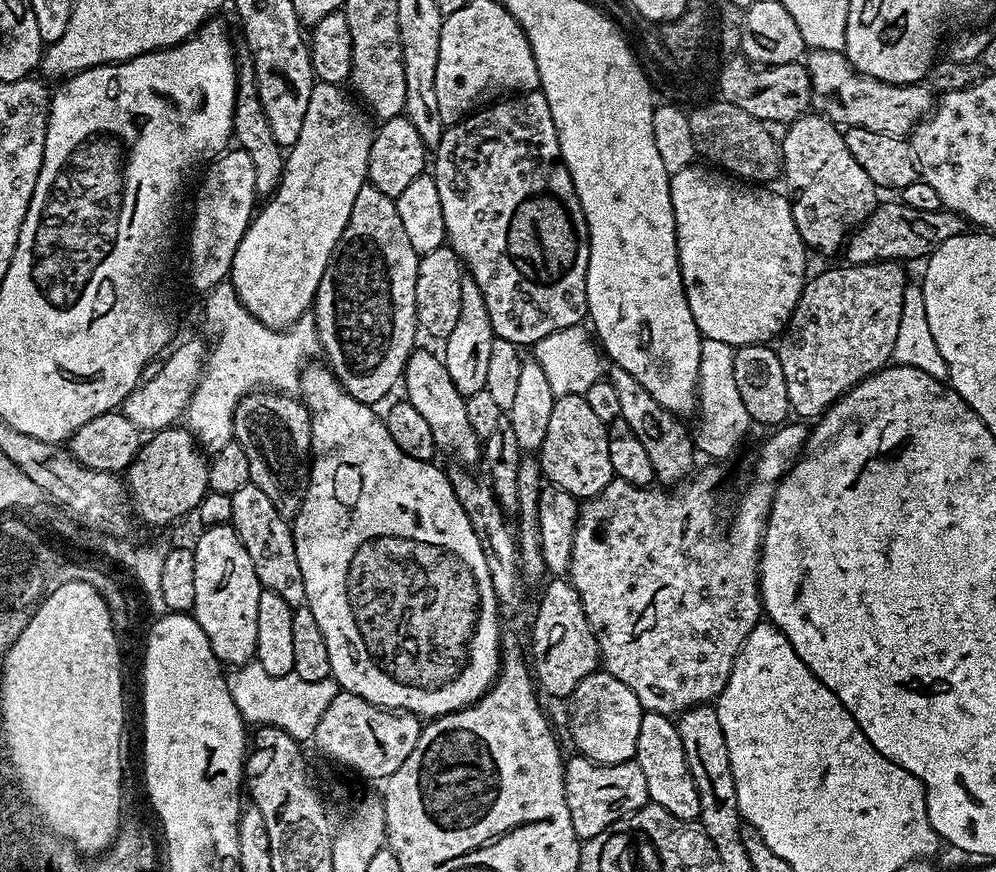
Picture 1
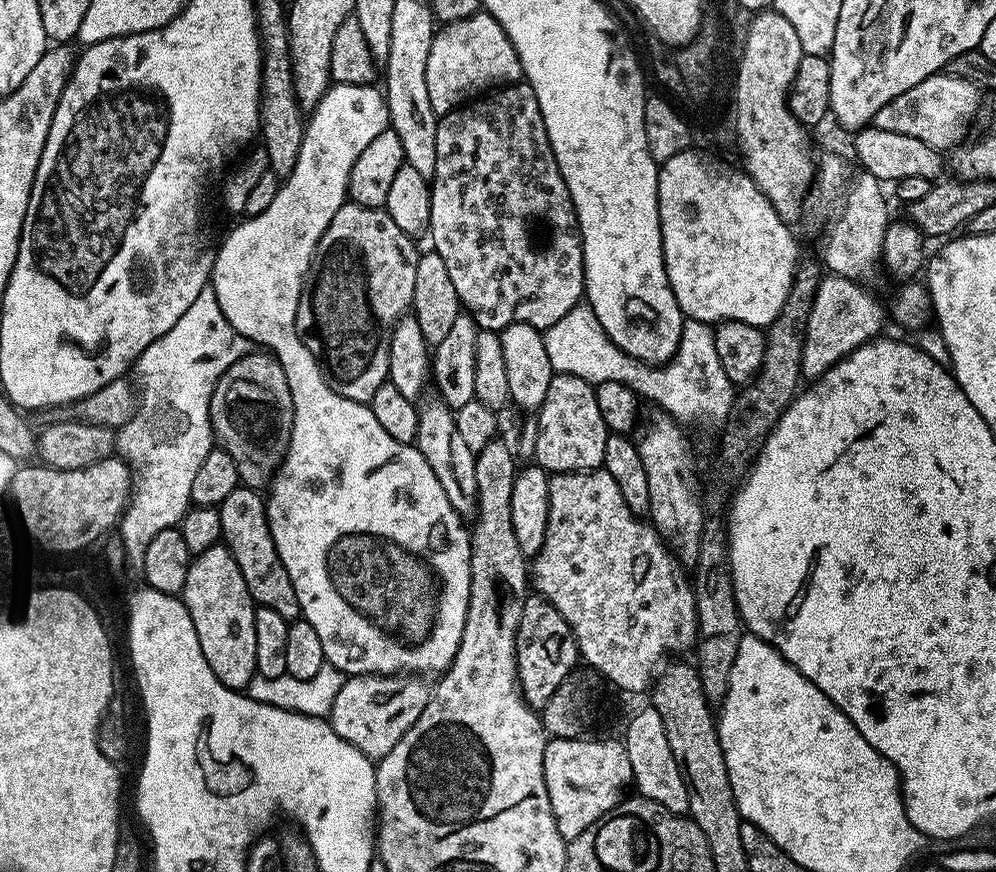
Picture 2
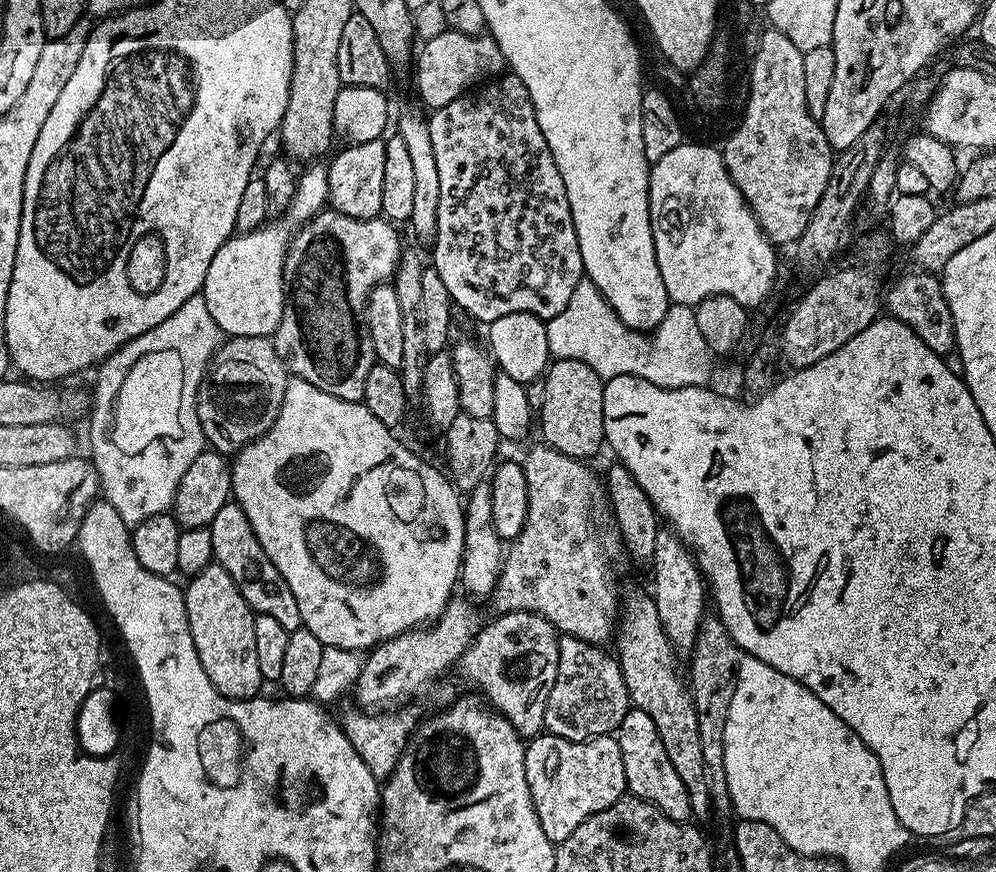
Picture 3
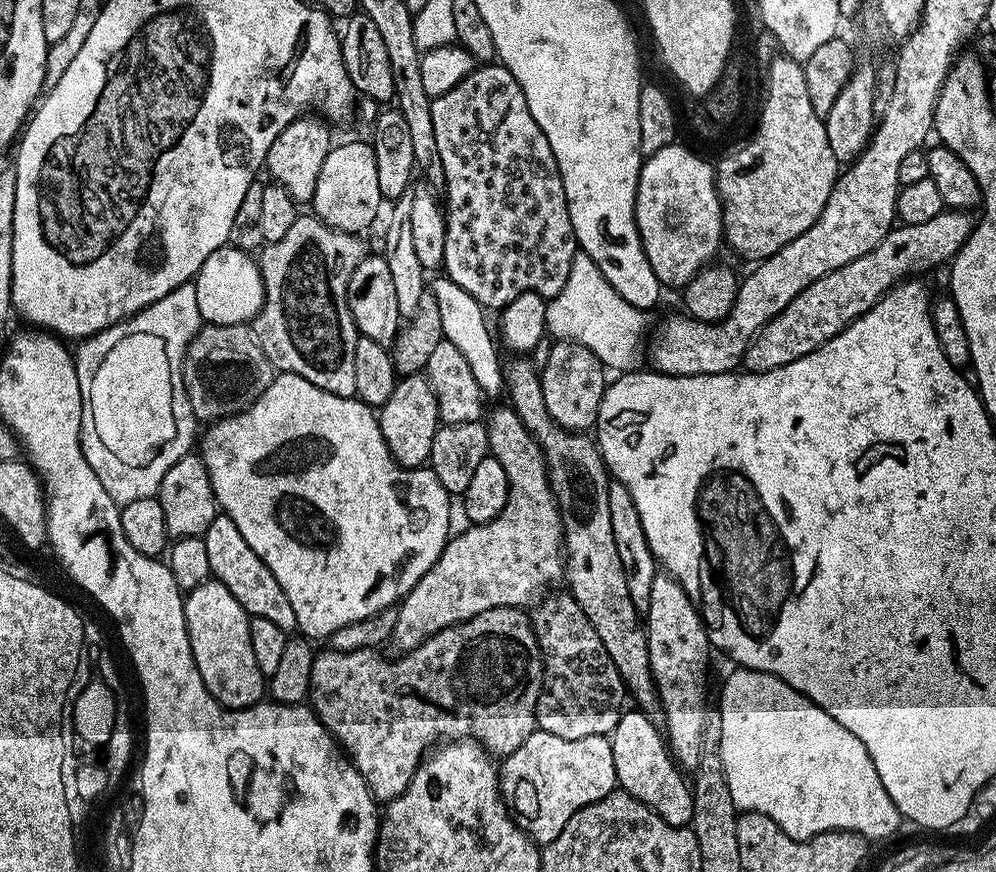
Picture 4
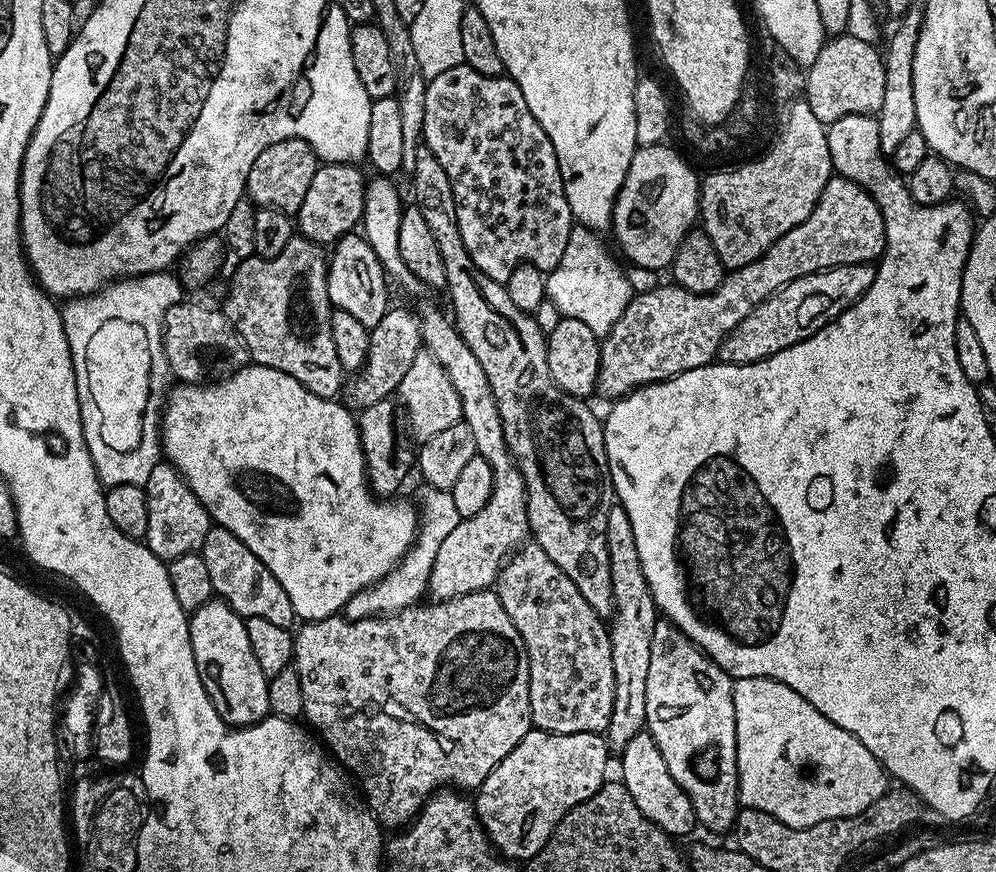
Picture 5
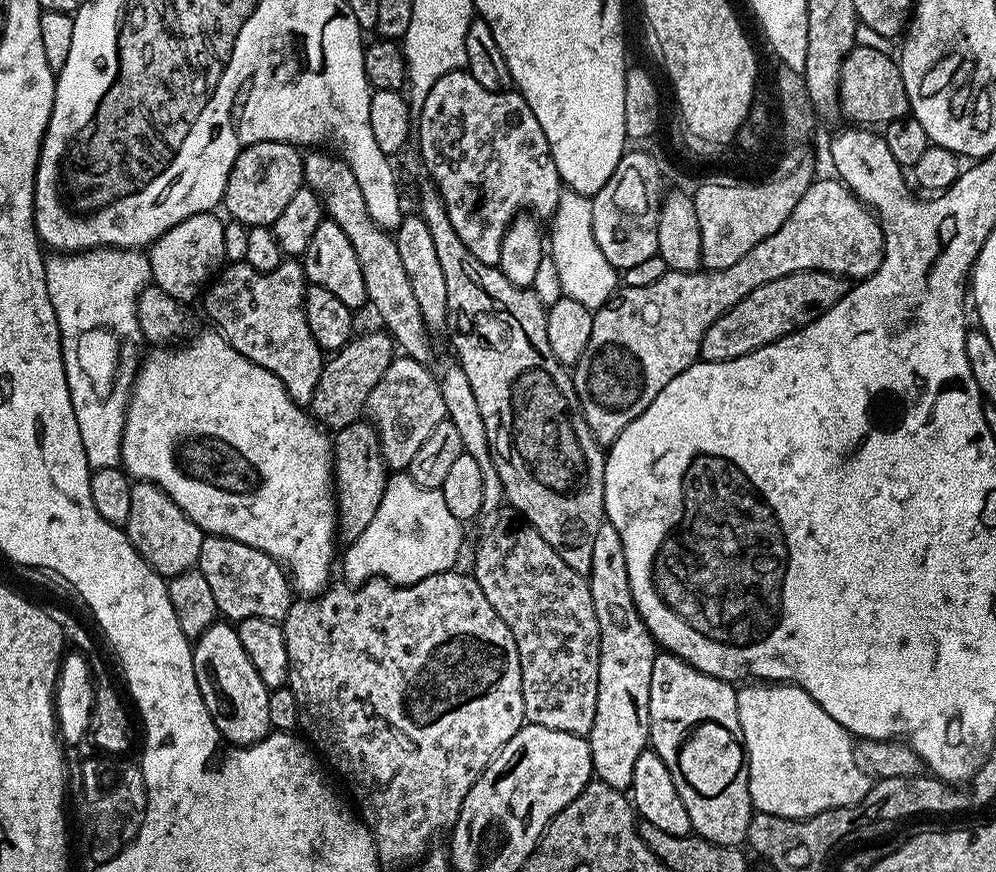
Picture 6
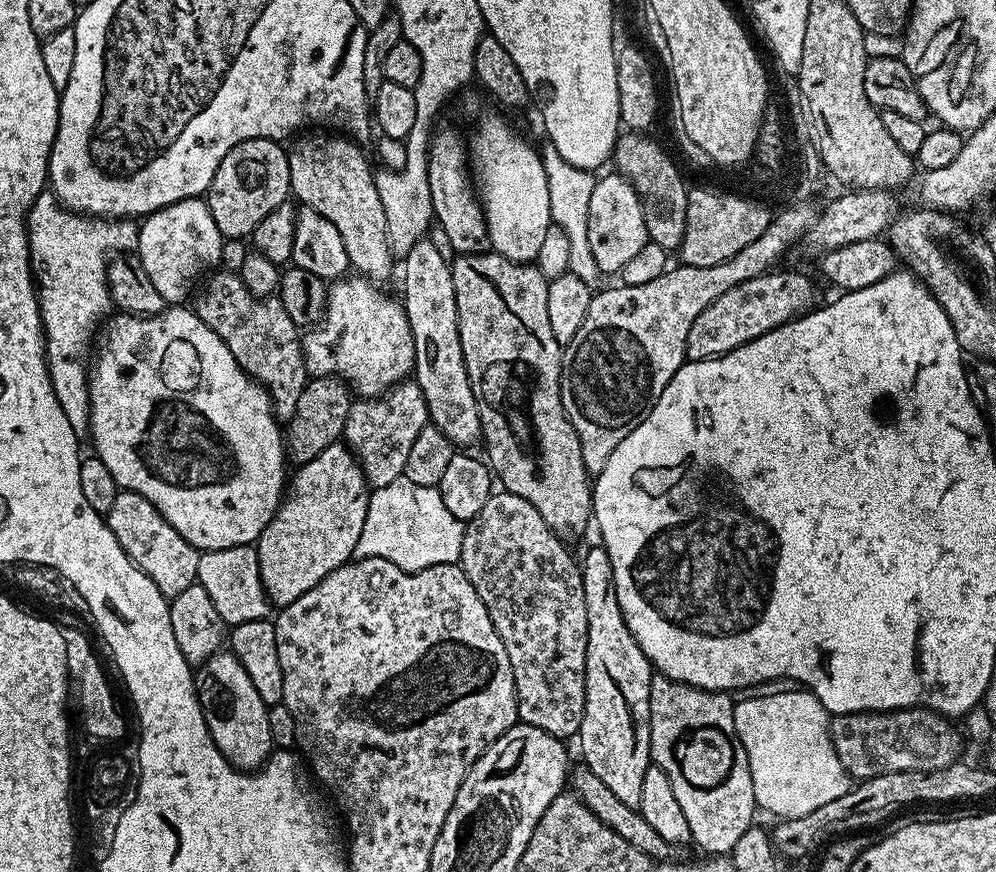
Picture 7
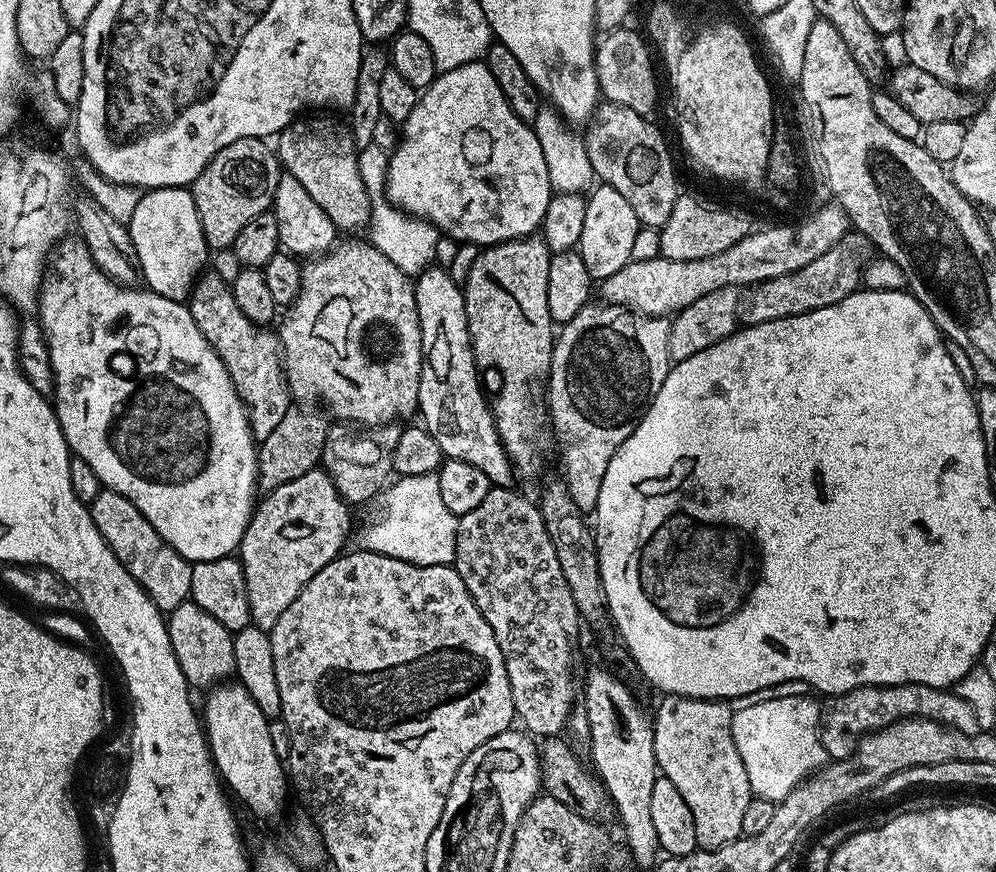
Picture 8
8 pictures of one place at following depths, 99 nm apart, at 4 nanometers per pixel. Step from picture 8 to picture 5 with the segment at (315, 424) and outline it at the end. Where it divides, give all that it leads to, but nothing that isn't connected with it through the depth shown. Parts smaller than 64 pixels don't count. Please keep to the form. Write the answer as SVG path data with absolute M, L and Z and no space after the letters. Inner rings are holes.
M389 307L382 322L378 322L378 326L368 333L368 353L362 370L357 371L343 385L343 403L349 409L359 410L366 406L374 406L374 402L389 399L399 389L403 375L406 374L406 370L410 370L414 358L420 351L422 351L422 341L419 315L413 309L411 312L408 308Z

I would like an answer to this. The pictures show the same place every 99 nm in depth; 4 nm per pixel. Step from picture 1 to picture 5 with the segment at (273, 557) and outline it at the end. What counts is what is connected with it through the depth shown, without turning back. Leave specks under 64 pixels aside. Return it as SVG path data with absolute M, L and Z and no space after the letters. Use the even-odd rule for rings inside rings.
M214 526L206 534L206 542L202 542L200 557L206 562L210 574L213 593L225 604L230 605L238 615L245 618L266 618L266 622L274 622L274 626L291 629L292 620L297 619L294 606L290 606L290 598L286 598L286 590L266 570L266 566L252 553L245 544L230 530Z

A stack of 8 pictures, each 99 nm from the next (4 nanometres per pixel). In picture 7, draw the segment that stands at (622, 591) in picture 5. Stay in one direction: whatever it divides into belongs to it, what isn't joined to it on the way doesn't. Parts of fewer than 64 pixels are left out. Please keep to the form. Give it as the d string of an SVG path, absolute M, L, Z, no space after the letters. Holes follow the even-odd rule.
M596 546L579 561L582 573L582 594L586 594L586 706L582 714L578 741L580 752L584 755L583 767L590 769L603 784L626 806L639 808L642 802L642 782L646 779L646 770L653 763L650 746L650 682L654 675L652 663L642 654L642 646L630 634L622 606L618 604L618 594L614 584L614 570L610 554L604 547Z

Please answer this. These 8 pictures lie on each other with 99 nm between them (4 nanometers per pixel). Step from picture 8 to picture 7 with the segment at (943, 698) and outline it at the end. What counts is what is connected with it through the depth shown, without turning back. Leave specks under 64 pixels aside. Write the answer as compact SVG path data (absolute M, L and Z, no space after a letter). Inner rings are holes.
M897 708L894 712L855 712L854 714L846 714L845 716L832 716L830 727L832 729L832 741L834 742L834 750L838 754L838 758L842 762L842 766L848 771L848 775L853 781L859 782L869 780L870 778L878 778L878 774L898 774L904 772L929 772L930 770L945 769L946 766L957 763L963 756L964 744L966 745L965 733L959 728L952 728L953 724L947 717L939 712L935 712L930 708Z

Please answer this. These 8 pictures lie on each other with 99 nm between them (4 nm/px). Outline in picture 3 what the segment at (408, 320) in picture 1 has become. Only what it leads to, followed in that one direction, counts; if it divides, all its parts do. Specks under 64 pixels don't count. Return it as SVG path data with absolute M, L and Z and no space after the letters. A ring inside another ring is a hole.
M322 210L293 236L288 257L284 259L284 282L291 291L286 296L282 322L270 339L276 353L284 359L284 367L295 379L310 382L318 390L334 394L334 398L363 401L366 374L370 374L377 358L365 309L356 308L356 304L363 305L377 284L391 281L396 274L402 251L396 228L395 223L384 218L363 220L335 210Z

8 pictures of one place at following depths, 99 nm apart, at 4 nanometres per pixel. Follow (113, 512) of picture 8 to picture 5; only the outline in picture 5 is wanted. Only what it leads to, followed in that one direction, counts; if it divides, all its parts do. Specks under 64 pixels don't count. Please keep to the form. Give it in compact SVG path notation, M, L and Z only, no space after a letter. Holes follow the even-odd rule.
M157 462L150 478L142 485L146 494L146 532L143 543L157 558L165 562L182 554L199 552L206 534L214 527L212 517L190 491L180 473L167 462Z

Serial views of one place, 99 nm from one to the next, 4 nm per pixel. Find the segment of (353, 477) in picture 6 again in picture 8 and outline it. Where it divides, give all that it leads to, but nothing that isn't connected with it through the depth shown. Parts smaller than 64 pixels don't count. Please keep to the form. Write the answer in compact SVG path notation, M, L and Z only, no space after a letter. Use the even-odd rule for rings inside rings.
M320 466L302 474L302 478L294 478L294 482L286 482L286 486L278 486L255 505L238 549L238 559L246 578L246 594L250 598L252 624L255 627L271 633L274 622L278 622L286 606L290 606L290 602L302 594L306 582L310 582L310 578L314 578L322 566L345 551L344 543L352 528L352 516L348 511L348 501L336 489L331 475L325 469L323 472L323 467Z

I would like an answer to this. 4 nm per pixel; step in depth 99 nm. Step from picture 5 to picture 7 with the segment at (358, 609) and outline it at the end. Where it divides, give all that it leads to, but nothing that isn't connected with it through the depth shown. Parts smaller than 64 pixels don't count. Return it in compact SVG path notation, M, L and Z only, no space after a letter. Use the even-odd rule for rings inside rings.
M401 478L371 489L366 522L358 537L358 546L354 546L354 557L357 560L386 558L407 572L455 564L462 554L464 525L465 521L454 518L454 514L446 510L439 487L418 486Z

